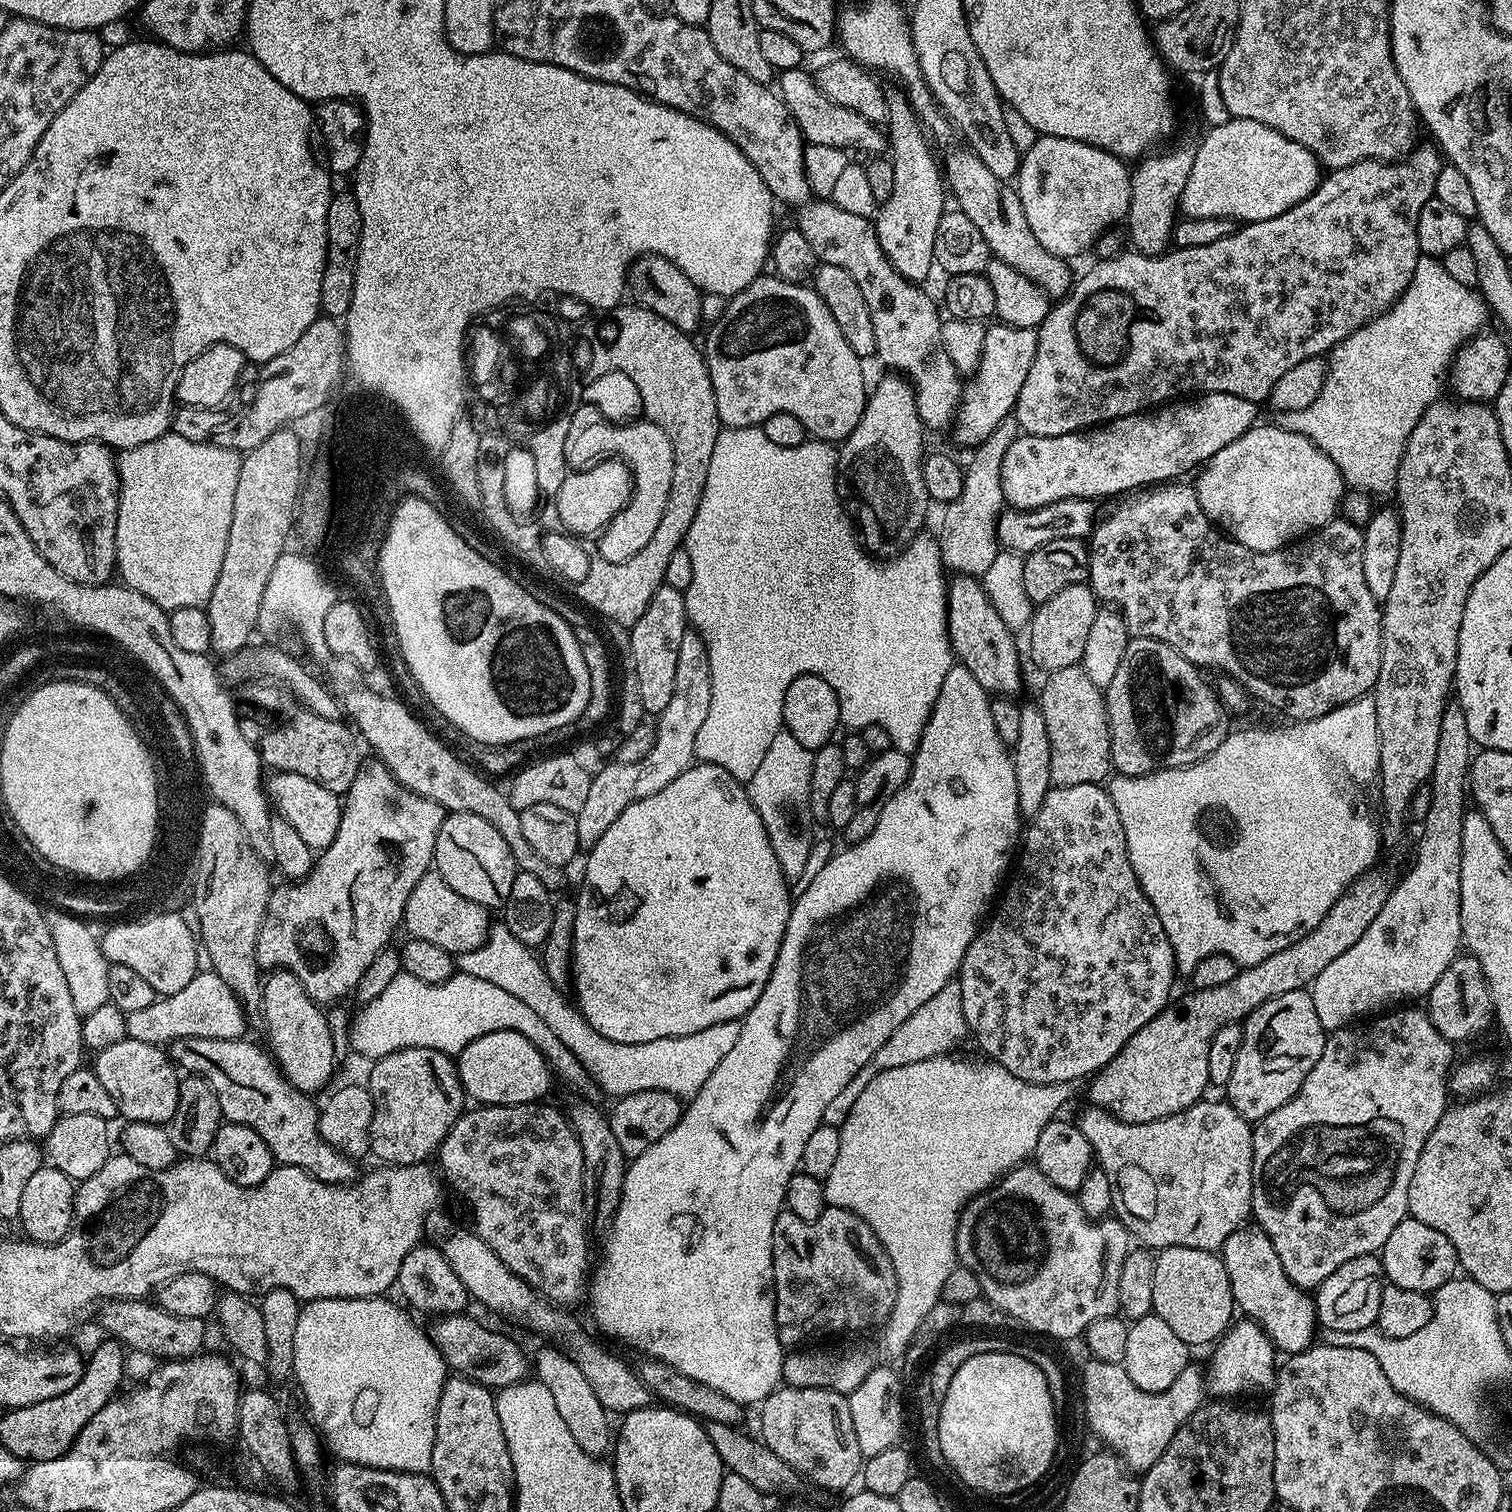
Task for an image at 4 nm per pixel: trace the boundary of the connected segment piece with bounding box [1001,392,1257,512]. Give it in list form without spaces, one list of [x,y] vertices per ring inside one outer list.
[[[1206,392],[1197,395],[1195,398],[1184,398],[1179,402],[1169,402],[1151,410],[1135,412],[1132,416],[1123,416],[1117,420],[1109,420],[1107,424],[1093,427],[1091,430],[1081,430],[1078,432],[1071,432],[1070,434],[1058,434],[1057,436],[1026,436],[1021,434],[1013,444],[1009,446],[1006,450],[1005,457],[1002,458],[1001,480],[1005,505],[1012,510],[1029,512],[1035,508],[1050,506],[1052,502],[1062,502],[1066,498],[1082,498],[1083,500],[1096,500],[1097,498],[1101,498],[1100,496],[1116,496],[1112,498],[1120,498],[1125,494],[1131,494],[1137,490],[1143,489],[1145,486],[1159,486],[1165,482],[1175,481],[1177,478],[1187,477],[1184,475],[1186,475],[1191,468],[1193,468],[1193,470],[1199,469],[1201,466],[1208,463],[1208,459],[1210,459],[1211,456],[1218,454],[1218,450],[1222,450],[1222,446],[1230,446],[1230,442],[1242,438],[1242,434],[1249,432],[1257,423],[1256,408],[1257,405],[1253,403],[1253,401],[1247,400],[1246,398],[1238,398],[1238,394]]]

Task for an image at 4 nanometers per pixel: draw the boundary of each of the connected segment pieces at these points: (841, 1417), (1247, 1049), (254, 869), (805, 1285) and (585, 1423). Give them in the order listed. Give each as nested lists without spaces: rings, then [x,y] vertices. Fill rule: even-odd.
[[[781,1386],[771,1392],[759,1405],[760,1432],[763,1444],[788,1463],[796,1475],[817,1484],[820,1488],[844,1488],[862,1472],[862,1457],[858,1438],[854,1434],[854,1421],[850,1418],[848,1397],[832,1388],[793,1388]]]
[[[1302,988],[1290,994],[1278,994],[1278,998],[1270,998],[1258,1006],[1258,1010],[1250,1013],[1243,1025],[1242,1050],[1238,1050],[1234,1071],[1230,1074],[1226,1100],[1247,1121],[1258,1122],[1298,1094],[1302,1082],[1306,1082],[1306,1074],[1310,1074],[1310,1070],[1314,1070],[1314,1062],[1322,1058],[1326,1033],[1322,1022],[1318,1022],[1318,1010],[1314,1010],[1311,991]]]
[[[212,802],[201,811],[196,880],[190,897],[190,903],[198,908],[198,940],[206,946],[206,954],[210,954],[211,971],[217,972],[222,982],[234,990],[248,1018],[259,1017],[264,1010],[262,971],[255,954],[260,944],[258,930],[266,923],[269,915],[266,902],[274,887],[273,881],[268,881],[268,868],[269,865],[254,850],[254,846],[250,846],[238,818],[234,818],[229,808]]]
[[[831,1206],[825,1207],[823,1214],[814,1222],[802,1222],[802,1218],[798,1218],[798,1214],[787,1210],[781,1210],[776,1216],[772,1231],[772,1286],[776,1297],[776,1329],[781,1344],[785,1346],[804,1346],[807,1345],[804,1344],[807,1340],[816,1340],[819,1336],[836,1336],[839,1332],[864,1332],[867,1328],[879,1329],[887,1322],[896,1297],[894,1266],[890,1262],[882,1242],[878,1242],[874,1230],[870,1230],[870,1226],[866,1226],[866,1222],[862,1218],[858,1218],[858,1214]]]
[[[553,1345],[540,1347],[535,1354],[532,1354],[532,1368],[540,1384],[550,1390],[554,1397],[554,1404],[558,1409],[558,1414],[566,1423],[566,1428],[570,1430],[574,1440],[578,1442],[582,1450],[592,1456],[599,1457],[605,1455],[604,1452],[612,1444],[612,1429],[610,1430],[609,1413],[598,1402],[594,1395],[594,1390],[590,1387],[590,1382],[581,1368],[567,1355]]]

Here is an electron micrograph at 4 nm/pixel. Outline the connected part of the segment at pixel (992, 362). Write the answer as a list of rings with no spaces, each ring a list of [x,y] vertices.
[[[999,322],[985,327],[982,354],[972,380],[963,385],[960,394],[960,407],[956,409],[954,433],[960,444],[980,445],[989,438],[1002,418],[1014,411],[1018,394],[1022,394],[1022,385],[1026,383],[1026,374],[1034,363],[1034,350],[1038,350],[1037,329],[1019,328]]]

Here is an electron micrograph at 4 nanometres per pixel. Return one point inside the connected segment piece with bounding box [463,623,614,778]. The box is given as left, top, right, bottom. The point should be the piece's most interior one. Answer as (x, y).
(494, 760)

